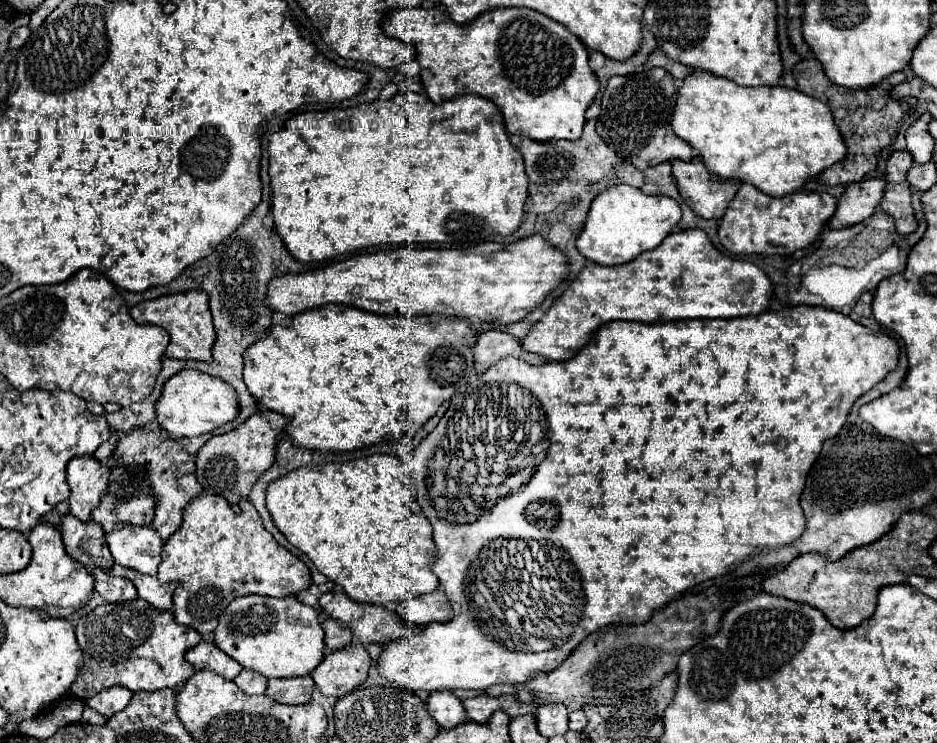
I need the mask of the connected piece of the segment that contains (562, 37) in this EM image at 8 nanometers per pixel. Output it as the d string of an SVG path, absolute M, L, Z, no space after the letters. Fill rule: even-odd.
M403 8L383 14L382 32L390 38L408 42L418 52L420 78L434 104L442 104L454 96L460 96L460 84L470 92L492 100L504 114L508 134L522 134L532 140L578 140L584 128L584 112L592 104L600 90L594 72L588 66L586 46L560 22L532 10L532 8L494 8L482 12L478 18L466 24L456 24L438 8Z

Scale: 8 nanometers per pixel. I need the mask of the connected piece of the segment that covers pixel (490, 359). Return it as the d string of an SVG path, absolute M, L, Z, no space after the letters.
M488 330L488 332L478 334L476 344L472 346L472 354L474 354L476 372L484 372L486 368L490 368L492 364L496 364L498 360L502 360L506 356L522 358L530 364L546 362L542 356L526 352L514 336L510 336L506 332L498 332L498 330Z

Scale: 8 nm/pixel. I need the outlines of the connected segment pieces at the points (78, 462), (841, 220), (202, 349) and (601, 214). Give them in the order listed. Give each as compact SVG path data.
M78 456L72 458L66 466L68 486L72 490L70 496L70 514L78 520L90 520L92 510L100 504L102 494L106 492L110 470L94 456Z
M870 178L870 180L850 184L850 188L838 200L836 212L828 222L828 228L840 230L872 216L872 212L878 208L882 200L884 184L886 184L884 178Z
M192 290L184 294L168 294L154 300L144 300L130 310L130 316L138 324L154 324L164 328L170 334L170 344L166 348L168 358L202 360L202 362L210 360L210 348L214 344L216 334L212 326L210 308L208 308L208 296L204 292Z
M628 184L612 186L594 198L584 228L576 240L576 248L582 256L596 264L624 264L646 250L654 250L672 232L680 216L682 212L678 202L668 196L648 196Z

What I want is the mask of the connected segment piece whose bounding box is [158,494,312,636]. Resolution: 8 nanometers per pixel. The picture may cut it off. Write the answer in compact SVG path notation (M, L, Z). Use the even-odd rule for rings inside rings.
M216 494L196 496L184 508L184 522L166 542L162 552L162 562L158 568L160 582L178 582L178 588L172 596L172 614L178 624L186 624L196 628L200 634L212 634L218 618L224 614L224 608L240 596L260 594L260 596L276 596L284 598L290 594L298 594L310 586L310 572L308 566L294 554L290 554L284 546L280 546L274 536L264 528L262 518L258 516L256 508L250 500L242 502L240 514L236 514L228 500Z

